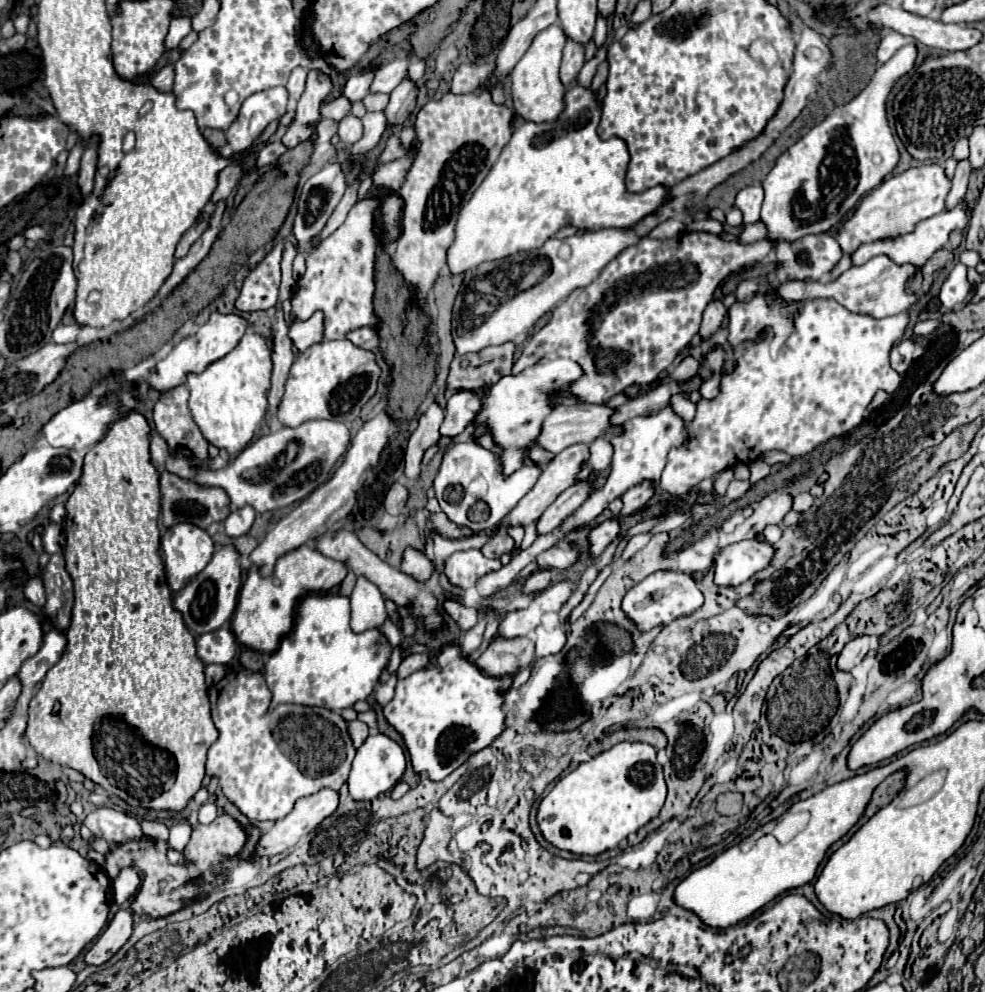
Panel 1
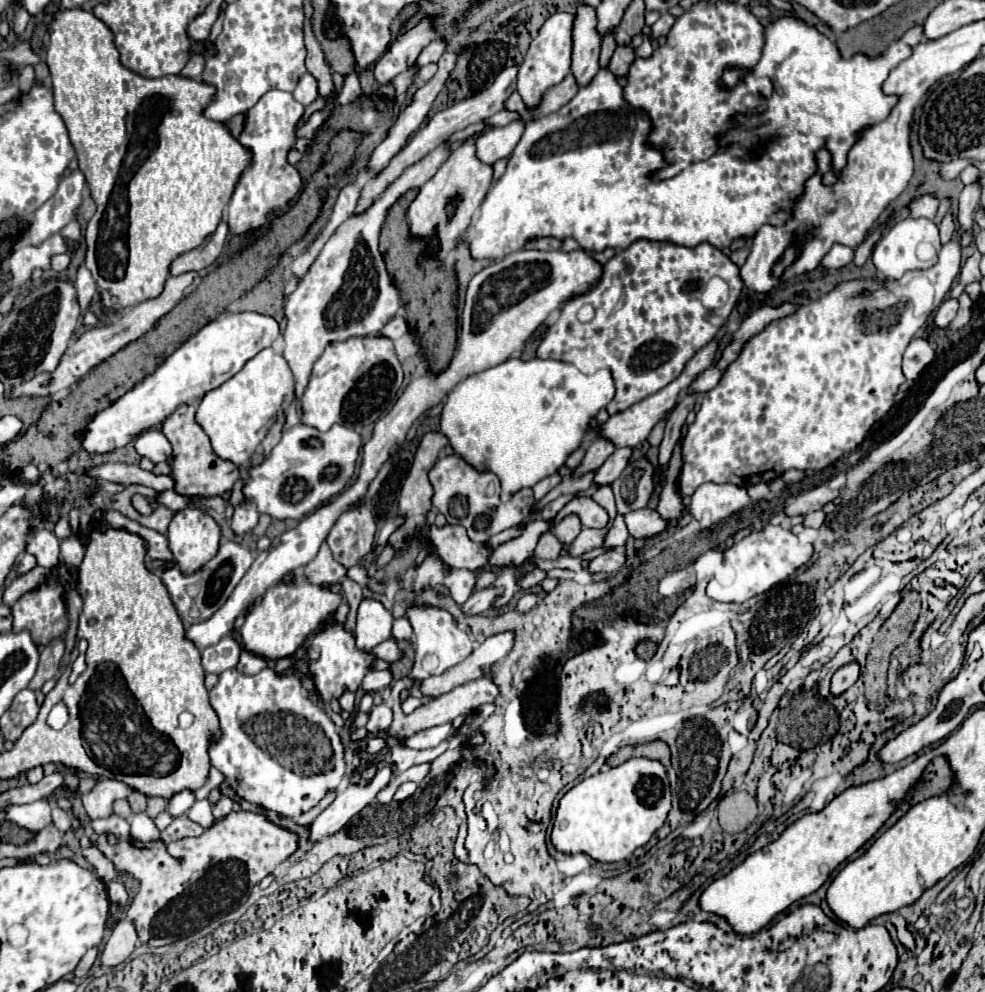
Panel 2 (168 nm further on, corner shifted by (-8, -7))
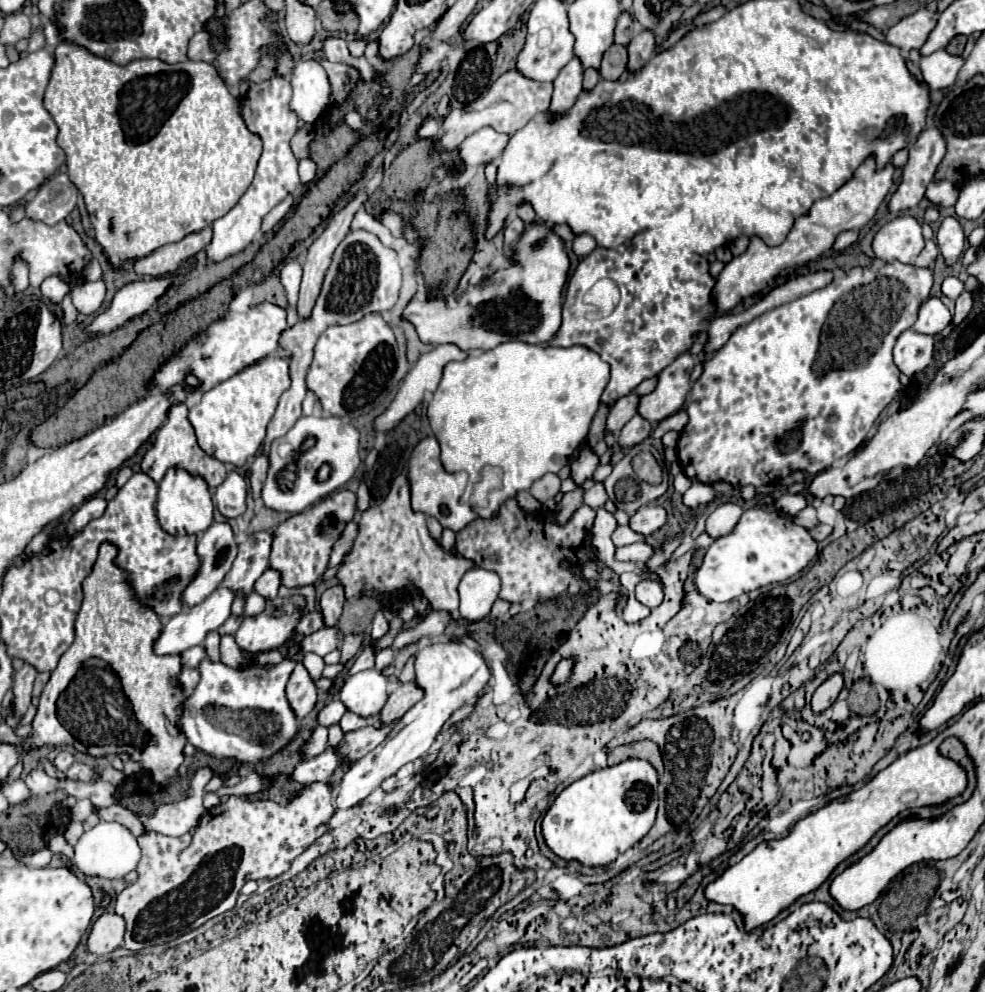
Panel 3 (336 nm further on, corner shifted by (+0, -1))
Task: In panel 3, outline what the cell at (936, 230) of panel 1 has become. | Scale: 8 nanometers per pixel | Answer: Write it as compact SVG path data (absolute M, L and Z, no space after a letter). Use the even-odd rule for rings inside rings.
M897 216L881 226L873 238L875 258L891 264L893 260L913 264L925 248L921 224L913 216Z

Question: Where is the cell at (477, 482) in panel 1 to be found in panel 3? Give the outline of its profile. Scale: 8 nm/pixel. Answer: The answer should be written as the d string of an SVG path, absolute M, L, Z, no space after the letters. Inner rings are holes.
M425 438L417 444L413 450L413 458L409 460L409 482L411 482L411 504L415 510L425 512L429 516L435 516L443 528L451 528L453 532L463 530L467 524L477 520L477 514L469 504L461 504L461 496L465 492L469 476L465 472L455 472L449 474L443 464L441 464L441 450L437 440Z

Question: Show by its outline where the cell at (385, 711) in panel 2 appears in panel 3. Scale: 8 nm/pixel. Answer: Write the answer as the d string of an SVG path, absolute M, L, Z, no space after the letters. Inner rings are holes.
M347 712L347 714L341 718L339 724L341 724L341 728L343 728L345 732L351 732L351 730L357 730L357 728L367 726L367 718L363 718L363 716L355 714L355 712Z

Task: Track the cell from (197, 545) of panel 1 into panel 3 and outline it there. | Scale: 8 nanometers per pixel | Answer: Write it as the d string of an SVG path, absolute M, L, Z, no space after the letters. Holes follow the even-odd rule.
M169 470L169 474L165 474L159 484L157 518L161 528L173 536L205 532L213 524L213 500L205 480L193 478L191 474L185 474L185 470Z

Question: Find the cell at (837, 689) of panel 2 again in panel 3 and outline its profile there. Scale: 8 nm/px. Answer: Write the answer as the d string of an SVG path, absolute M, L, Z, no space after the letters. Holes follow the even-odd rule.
M831 674L817 690L815 690L815 694L813 694L813 700L811 700L811 706L813 706L813 712L823 712L825 708L829 708L835 700L837 700L837 696L839 696L839 692L841 692L841 688L843 688L843 674Z

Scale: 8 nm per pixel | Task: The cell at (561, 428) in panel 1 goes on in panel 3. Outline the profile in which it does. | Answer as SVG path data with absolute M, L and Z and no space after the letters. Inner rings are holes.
M685 352L681 358L675 358L659 376L653 392L639 396L639 416L649 422L661 422L667 416L675 414L691 388L689 374L695 366L695 356Z

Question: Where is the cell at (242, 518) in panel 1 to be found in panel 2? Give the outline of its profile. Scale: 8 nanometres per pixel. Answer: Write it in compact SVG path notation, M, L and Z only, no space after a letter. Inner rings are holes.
M245 500L241 504L235 506L233 510L233 516L231 516L231 528L235 534L245 534L245 532L251 532L257 524L257 518L259 518L259 512L257 512L257 506L253 504L253 500Z

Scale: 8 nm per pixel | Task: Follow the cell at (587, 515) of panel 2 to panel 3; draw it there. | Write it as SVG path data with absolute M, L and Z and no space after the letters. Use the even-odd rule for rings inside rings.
M515 498L501 504L499 514L491 520L477 518L465 530L457 534L455 550L463 558L475 560L477 566L493 570L501 576L501 594L499 598L509 602L525 602L525 600L547 600L569 592L569 586L581 578L581 574L573 574L559 566L561 558L569 558L569 552L575 552L579 546L579 532L583 534L583 542L587 540L595 510L583 504L565 526L557 524L554 515L545 514L545 518L537 512L537 520L527 520L524 511L519 510Z

